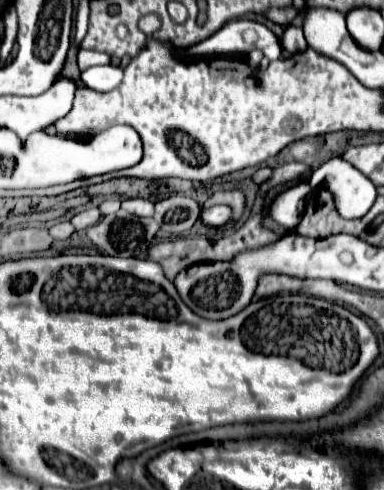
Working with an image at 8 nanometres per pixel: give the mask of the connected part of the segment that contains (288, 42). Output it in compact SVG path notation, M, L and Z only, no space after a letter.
M287 27L279 39L279 45L283 51L289 51L289 53L299 53L299 51L305 51L307 43L305 43L305 37L303 37L303 29L301 27Z

